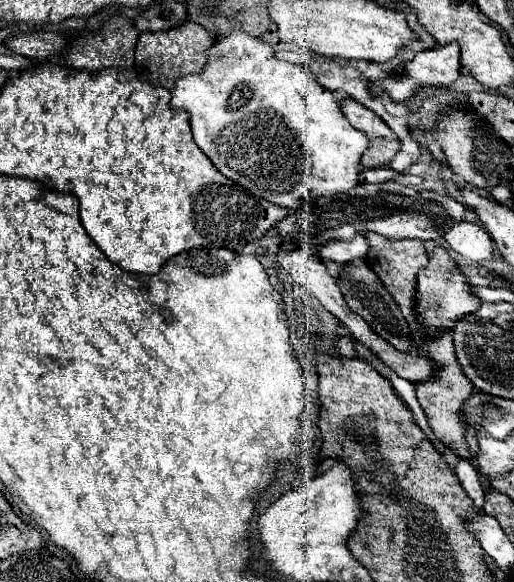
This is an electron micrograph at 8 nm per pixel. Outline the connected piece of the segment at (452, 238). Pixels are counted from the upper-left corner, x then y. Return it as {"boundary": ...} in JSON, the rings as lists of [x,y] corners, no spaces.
{"boundary":[[[468,221],[456,223],[452,225],[450,231],[446,231],[444,239],[456,253],[460,253],[470,261],[482,263],[492,259],[494,243],[490,241],[486,229],[482,229],[478,223],[468,223]]]}

